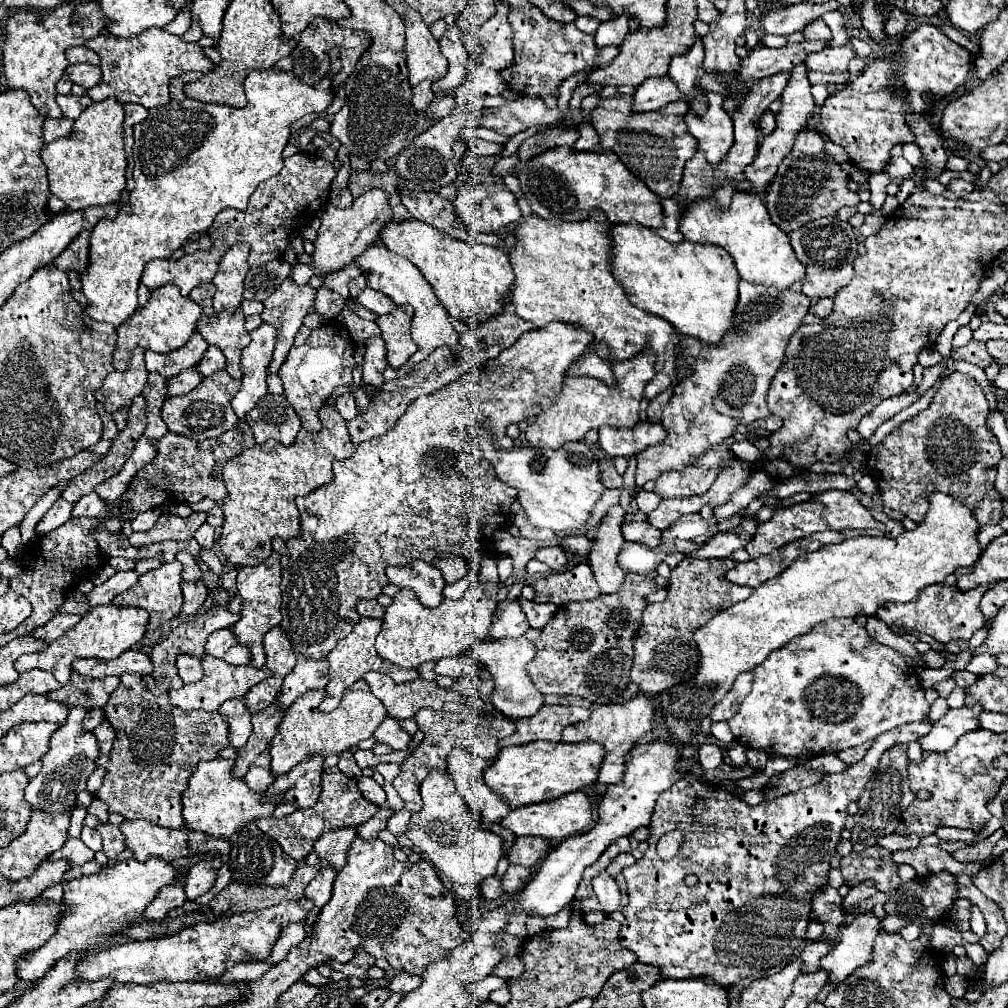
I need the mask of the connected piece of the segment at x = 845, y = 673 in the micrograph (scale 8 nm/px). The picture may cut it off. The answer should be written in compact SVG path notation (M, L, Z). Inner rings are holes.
M853 618L829 620L813 626L809 634L771 652L753 672L753 690L741 702L739 714L729 720L729 726L741 746L763 750L769 758L783 756L805 760L827 752L841 752L871 742L897 726L929 720L929 702L923 696L915 670L899 652L881 642L873 642L867 630Z

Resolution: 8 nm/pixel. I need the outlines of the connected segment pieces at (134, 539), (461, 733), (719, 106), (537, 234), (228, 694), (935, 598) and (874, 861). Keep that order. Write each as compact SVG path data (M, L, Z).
M193 512L189 518L181 518L175 514L161 514L155 526L147 532L133 532L129 536L131 546L147 546L163 540L191 540L197 528L205 522L205 512Z
M485 682L483 686L483 710L481 708L473 708L467 702L445 702L443 710L431 710L431 708L423 708L415 714L415 722L419 726L419 730L423 732L423 740L417 746L417 750L413 750L403 762L401 762L401 774L393 780L393 788L397 790L397 794L403 798L405 808L411 812L417 812L421 808L421 796L419 796L419 784L425 780L425 776L429 774L431 768L447 772L447 756L451 754L453 748L463 748L469 750L485 760L493 760L499 752L497 742L505 736L515 734L515 722L507 716L503 716L497 708L487 710L487 704L491 702L491 694L495 692L495 682Z
M709 92L707 100L707 112L703 116L695 116L691 112L685 114L685 124L695 136L699 152L705 154L711 166L717 166L733 146L733 120L723 110L723 96Z
M593 210L587 220L571 224L551 224L537 216L523 220L515 230L515 238L519 242L509 252L515 272L511 304L513 308L517 306L517 316L533 322L535 328L543 328L549 322L575 324L593 334L591 344L603 342L609 348L611 360L603 360L597 352L587 352L567 368L567 376L591 376L615 386L613 364L617 360L635 358L643 350L651 350L657 364L655 376L643 390L643 398L653 400L659 392L677 382L675 350L679 344L679 334L663 318L633 306L623 286L613 278L611 228L613 224L605 218L605 214L601 214L601 210Z
M205 656L203 658L203 670L205 676L195 682L195 684L185 684L181 690L171 690L169 698L173 706L179 706L183 710L207 710L207 712L215 712L225 700L231 698L243 698L255 684L263 682L265 678L271 676L271 672L267 668L255 670L251 666L231 666L219 658L213 656Z
M933 584L933 586L923 588L919 598L913 602L907 602L907 604L885 602L877 610L877 618L881 618L895 634L901 634L901 636L905 636L905 630L917 630L943 644L949 640L969 640L979 628L985 626L985 618L979 610L979 600L989 588L991 586L979 586L977 590L961 592L955 586Z
M871 846L863 852L851 852L845 856L841 860L841 874L849 888L863 880L873 880L877 890L893 892L901 884L897 864L891 860L889 850L881 846Z

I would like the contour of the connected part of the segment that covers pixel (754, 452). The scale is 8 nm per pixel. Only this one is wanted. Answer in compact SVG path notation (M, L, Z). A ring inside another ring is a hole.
M747 440L745 442L735 442L731 446L731 450L737 454L737 458L747 460L747 462L753 462L753 460L759 458L759 450L751 442L747 442Z

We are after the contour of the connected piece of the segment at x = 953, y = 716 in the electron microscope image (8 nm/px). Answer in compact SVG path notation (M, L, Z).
M963 706L963 708L951 708L943 718L933 722L929 734L921 736L917 742L921 750L925 752L947 752L957 744L957 740L979 728L979 714L981 706Z

